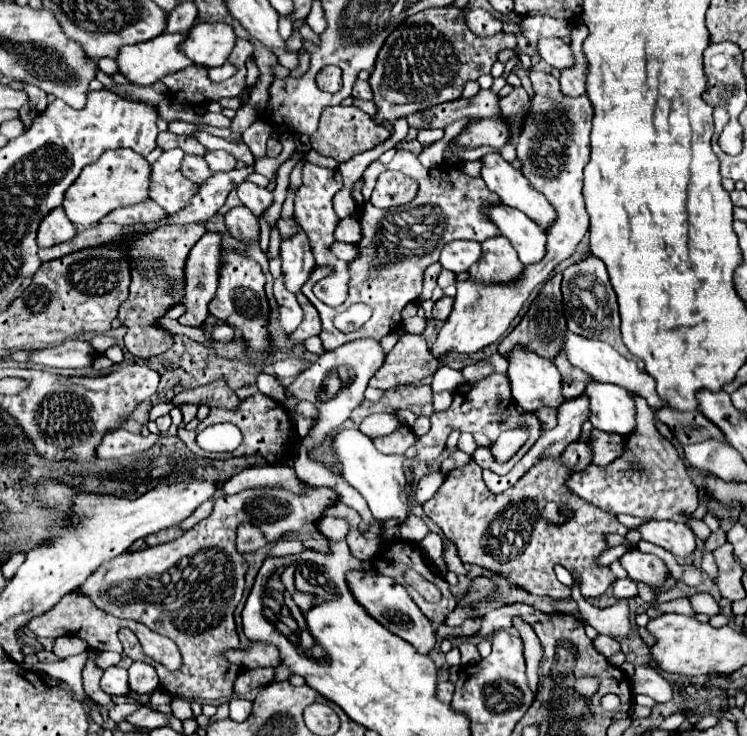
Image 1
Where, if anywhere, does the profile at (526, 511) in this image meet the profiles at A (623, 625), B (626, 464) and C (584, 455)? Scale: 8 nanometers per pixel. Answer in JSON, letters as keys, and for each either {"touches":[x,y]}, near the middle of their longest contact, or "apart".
{"A":{"touches":[580,589]},"B":{"touches":[586,500]},"C":{"touches":[565,464]}}

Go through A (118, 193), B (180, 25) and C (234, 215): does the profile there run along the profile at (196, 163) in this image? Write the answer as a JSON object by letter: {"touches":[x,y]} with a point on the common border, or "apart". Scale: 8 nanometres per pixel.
{"A":"apart","B":"apart","C":"apart"}

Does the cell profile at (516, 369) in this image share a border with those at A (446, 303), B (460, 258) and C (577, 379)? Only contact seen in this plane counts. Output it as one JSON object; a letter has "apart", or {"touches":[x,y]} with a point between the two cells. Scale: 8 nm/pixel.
{"A":"apart","B":"apart","C":{"touches":[560,379]}}

